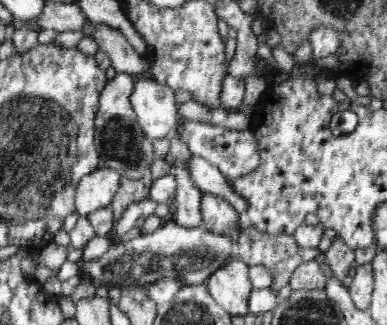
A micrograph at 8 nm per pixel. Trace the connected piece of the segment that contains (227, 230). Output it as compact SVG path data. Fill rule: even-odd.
M202 193L202 197L203 228L234 239L241 227L241 215L221 197L209 193Z

